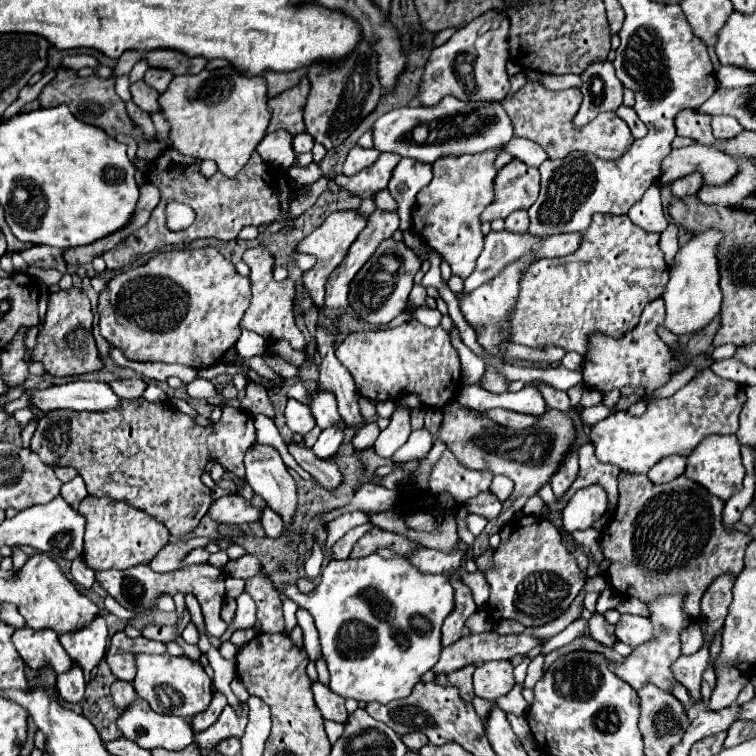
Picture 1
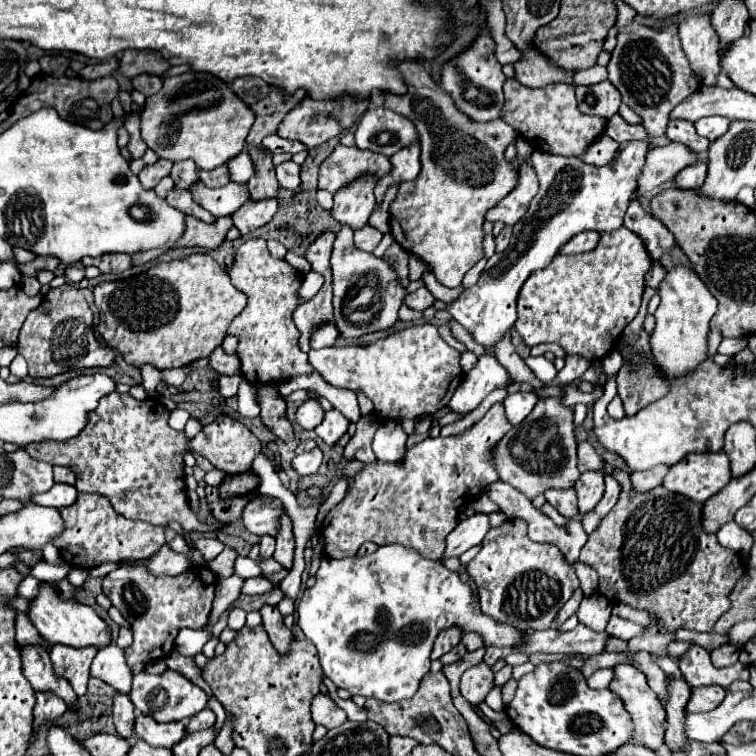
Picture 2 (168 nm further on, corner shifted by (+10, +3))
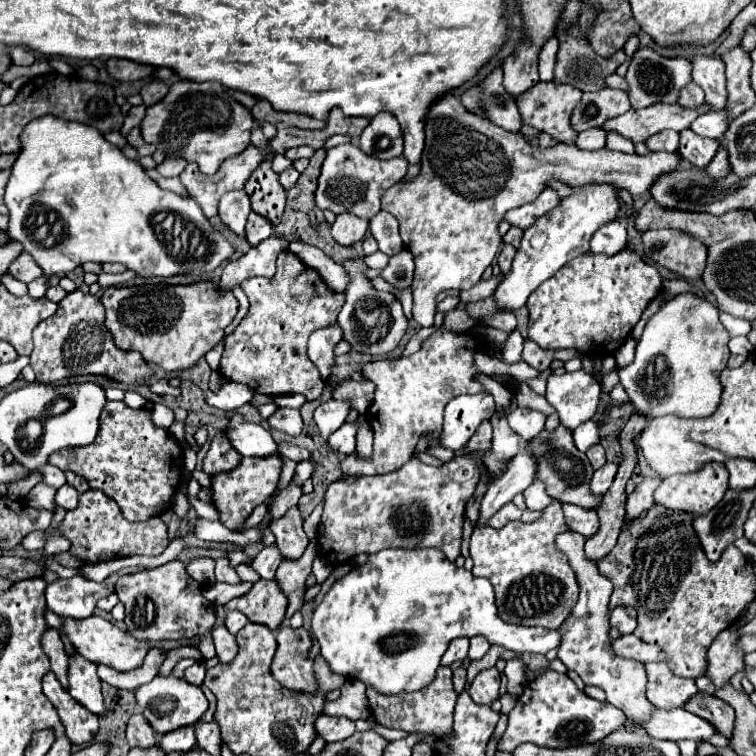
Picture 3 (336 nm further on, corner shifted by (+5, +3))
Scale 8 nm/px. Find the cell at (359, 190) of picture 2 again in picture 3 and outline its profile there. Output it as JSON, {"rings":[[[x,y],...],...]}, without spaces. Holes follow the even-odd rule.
{"rings":[[[343,213],[337,217],[337,221],[331,227],[331,237],[339,243],[339,245],[355,245],[365,237],[365,231],[369,229],[369,223],[363,221],[361,217]]]}

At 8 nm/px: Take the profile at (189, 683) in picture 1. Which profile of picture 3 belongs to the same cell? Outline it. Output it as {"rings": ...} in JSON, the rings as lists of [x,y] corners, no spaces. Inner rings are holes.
{"rings":[[[157,675],[151,683],[139,687],[135,691],[135,697],[143,709],[143,717],[155,729],[157,735],[165,735],[175,729],[195,725],[209,707],[209,701],[207,701],[205,693],[201,691],[201,687],[195,687],[195,685],[187,683],[185,679],[177,679],[173,675],[169,675],[169,677]],[[169,697],[175,697],[175,699],[169,699]]]}

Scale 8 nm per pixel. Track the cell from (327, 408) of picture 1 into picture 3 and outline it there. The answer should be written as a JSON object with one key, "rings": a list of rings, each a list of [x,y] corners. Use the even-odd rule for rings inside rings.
{"rings":[[[361,415],[357,423],[345,423],[345,425],[341,425],[341,427],[327,439],[327,443],[331,445],[331,449],[337,451],[337,453],[341,453],[341,455],[351,455],[351,453],[355,451],[355,433],[357,433],[357,429],[363,425],[363,421],[365,421],[365,417]]]}

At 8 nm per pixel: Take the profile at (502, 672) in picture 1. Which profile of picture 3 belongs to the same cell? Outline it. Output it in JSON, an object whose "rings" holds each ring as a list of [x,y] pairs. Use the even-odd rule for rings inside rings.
{"rings":[[[495,667],[485,669],[469,685],[469,695],[477,705],[491,705],[499,697],[499,683],[501,683],[499,671]]]}

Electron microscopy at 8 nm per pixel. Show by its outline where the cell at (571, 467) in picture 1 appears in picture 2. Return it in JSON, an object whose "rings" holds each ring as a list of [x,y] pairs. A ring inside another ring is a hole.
{"rings":[[[568,487],[568,489],[548,489],[544,493],[544,497],[564,517],[574,517],[578,513],[576,511],[576,493],[574,493],[572,487]]]}

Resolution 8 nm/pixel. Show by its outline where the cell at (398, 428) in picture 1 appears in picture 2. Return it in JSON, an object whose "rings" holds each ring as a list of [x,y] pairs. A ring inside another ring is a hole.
{"rings":[[[384,421],[380,423],[374,441],[372,451],[376,453],[378,461],[400,461],[404,455],[404,443],[406,433],[398,421]]]}

